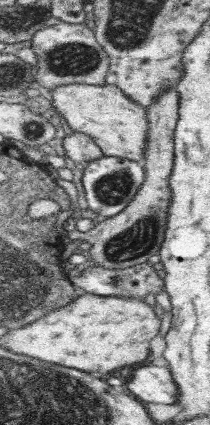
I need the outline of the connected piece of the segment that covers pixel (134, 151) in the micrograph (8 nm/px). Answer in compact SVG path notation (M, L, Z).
M76 83L52 89L57 113L66 119L74 132L90 136L104 156L126 158L144 165L148 139L148 112L131 101L119 87Z

